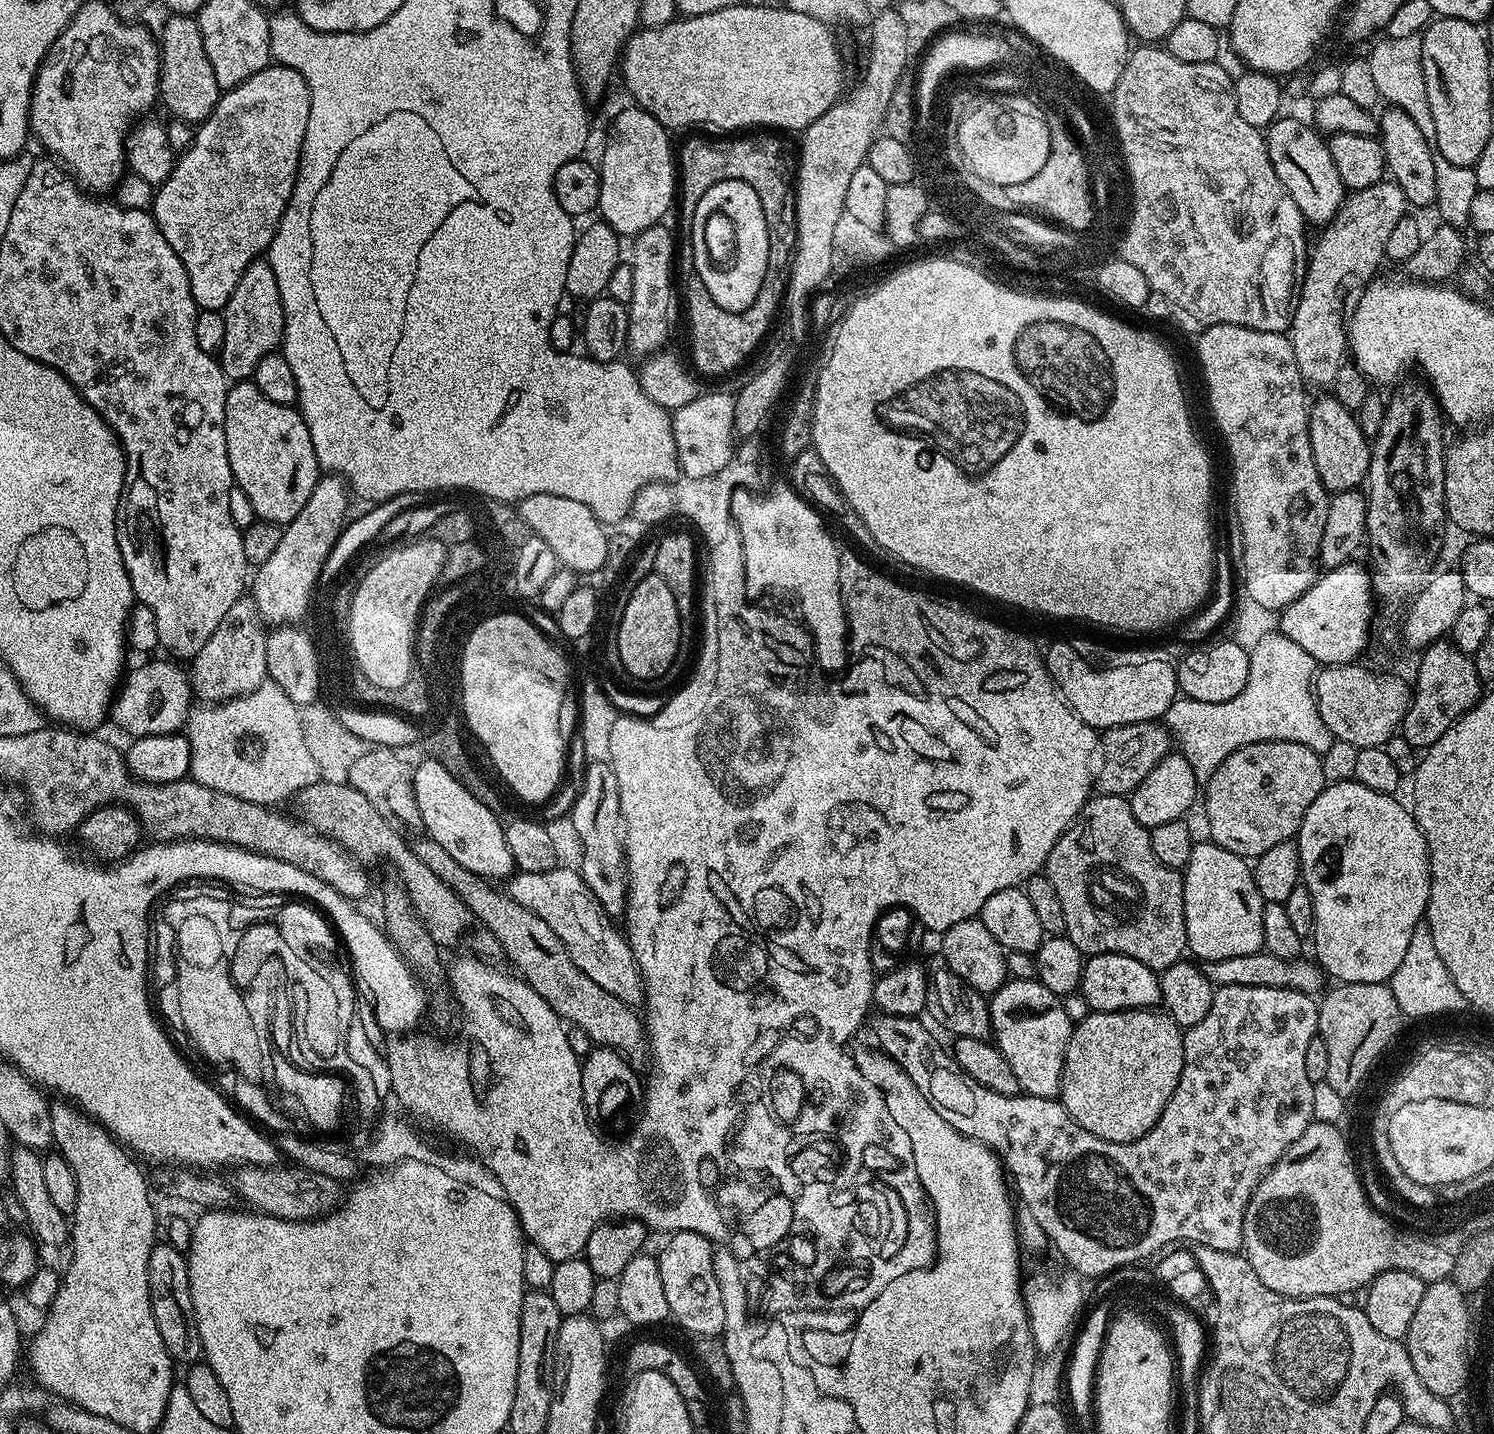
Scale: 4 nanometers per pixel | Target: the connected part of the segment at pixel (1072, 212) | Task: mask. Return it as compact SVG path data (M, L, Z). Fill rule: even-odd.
M1055 110L1049 113L1046 119L1050 130L1050 154L1046 163L1038 174L1034 174L1034 178L1026 178L1026 182L1007 189L1007 203L1013 209L1035 214L1062 228L1070 226L1072 230L1081 229L1088 224L1088 184L1084 184L1084 160L1080 160L1080 152L1076 152L1080 144L1072 144L1072 140L1068 140L1072 128L1064 117Z

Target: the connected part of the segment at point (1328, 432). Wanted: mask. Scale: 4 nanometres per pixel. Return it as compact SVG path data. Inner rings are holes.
M1325 396L1316 405L1311 405L1308 414L1308 433L1314 466L1327 492L1350 492L1359 489L1367 481L1372 457L1370 440L1362 434L1353 412L1346 410L1346 406L1342 406L1342 402L1338 402L1335 396Z

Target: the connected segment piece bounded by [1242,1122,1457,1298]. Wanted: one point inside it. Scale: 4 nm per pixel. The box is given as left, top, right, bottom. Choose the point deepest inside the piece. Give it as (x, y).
(1309, 1230)

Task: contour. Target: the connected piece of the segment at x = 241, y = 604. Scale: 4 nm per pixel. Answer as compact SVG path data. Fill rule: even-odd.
M251 595L240 596L238 602L226 610L226 618L222 618L218 630L210 634L210 642L206 642L206 646L191 657L190 683L193 693L204 702L221 702L251 694L268 680L267 641L265 625Z

